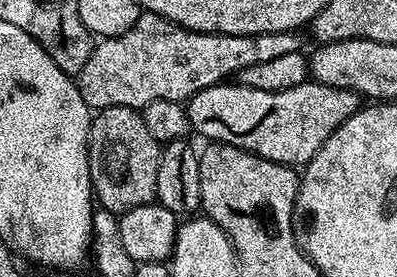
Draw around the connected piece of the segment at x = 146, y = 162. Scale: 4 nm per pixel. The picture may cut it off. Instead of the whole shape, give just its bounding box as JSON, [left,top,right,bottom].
[87,107,161,213]

